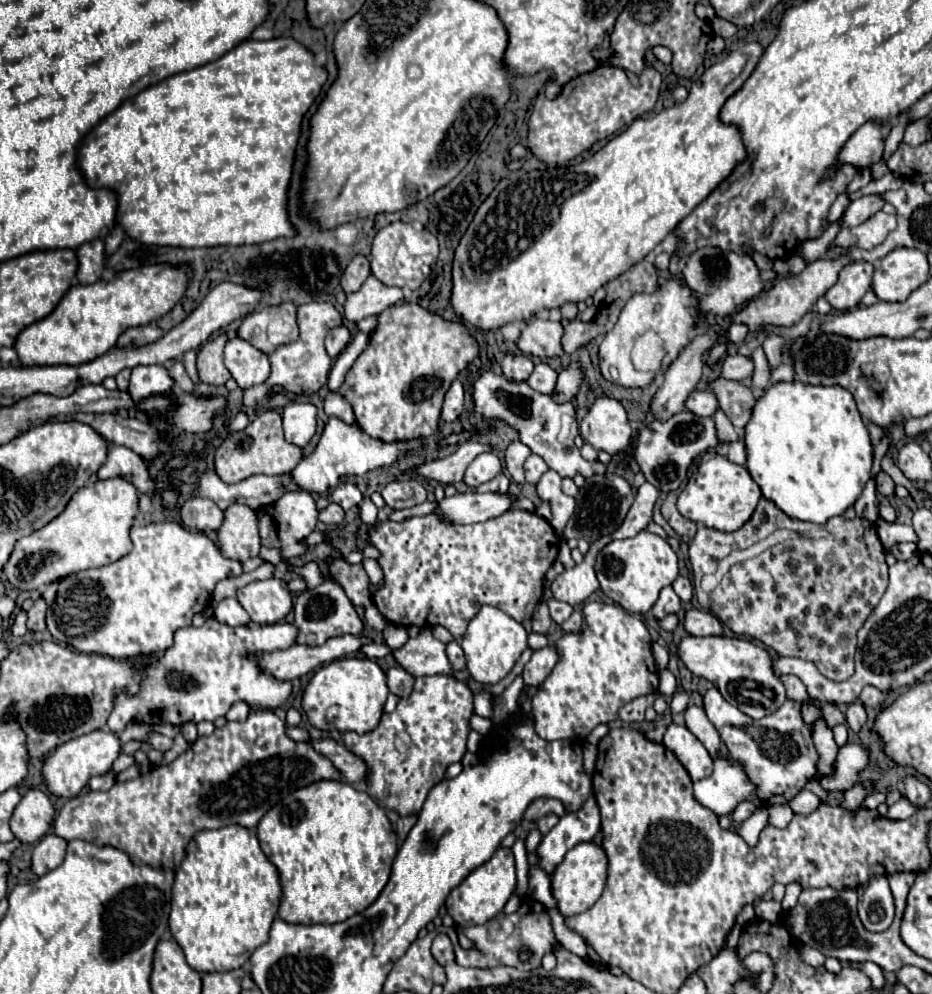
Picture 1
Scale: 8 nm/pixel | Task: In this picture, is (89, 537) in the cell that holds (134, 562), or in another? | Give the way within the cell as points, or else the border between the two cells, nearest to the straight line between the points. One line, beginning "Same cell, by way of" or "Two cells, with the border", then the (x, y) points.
Two cells, with the border (56, 581), (84, 570), (107, 566), (129, 554), (133, 548), (133, 542), (129, 533), (131, 527), (136, 523)

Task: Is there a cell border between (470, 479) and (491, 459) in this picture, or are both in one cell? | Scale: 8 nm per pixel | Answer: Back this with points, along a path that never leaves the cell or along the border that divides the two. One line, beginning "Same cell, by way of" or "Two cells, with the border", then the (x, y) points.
Same cell, by way of (469, 476), (477, 464)

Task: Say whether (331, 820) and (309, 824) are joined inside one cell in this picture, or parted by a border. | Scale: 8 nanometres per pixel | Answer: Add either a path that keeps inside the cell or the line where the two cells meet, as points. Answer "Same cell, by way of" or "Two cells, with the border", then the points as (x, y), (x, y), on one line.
Same cell, by way of (320, 819)

